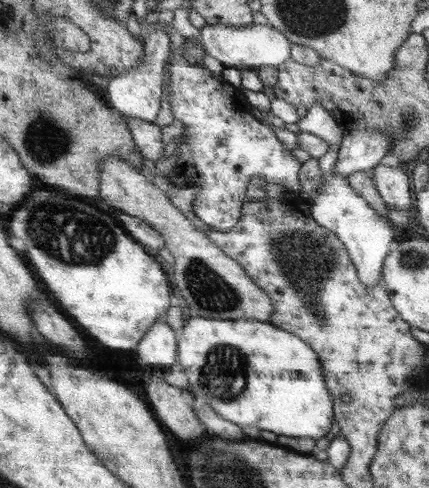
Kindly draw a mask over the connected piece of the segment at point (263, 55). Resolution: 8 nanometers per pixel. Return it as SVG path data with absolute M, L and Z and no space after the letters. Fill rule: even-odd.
M254 23L247 26L210 24L201 28L199 38L205 52L214 56L225 67L256 70L260 66L280 66L291 58L292 42L270 24Z

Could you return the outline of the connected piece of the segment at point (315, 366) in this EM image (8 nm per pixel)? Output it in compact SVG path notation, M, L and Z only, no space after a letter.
M189 318L179 336L179 362L189 382L187 394L194 392L192 397L204 400L222 418L240 426L316 441L330 436L330 427L335 420L335 396L327 386L318 354L299 335L256 319Z

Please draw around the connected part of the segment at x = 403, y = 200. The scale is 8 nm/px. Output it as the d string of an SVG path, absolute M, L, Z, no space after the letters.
M378 163L369 173L388 208L409 212L412 204L410 178L400 165L391 166Z

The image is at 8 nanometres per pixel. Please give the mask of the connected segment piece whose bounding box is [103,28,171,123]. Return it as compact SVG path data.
M150 28L142 34L144 43L144 57L138 66L134 66L128 74L116 78L104 80L108 101L116 110L120 110L123 116L145 120L148 123L155 123L160 112L160 98L162 96L162 77L165 63L164 59L171 56L170 41L166 30Z

